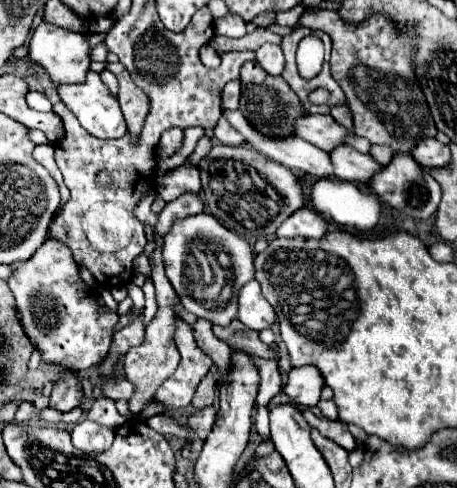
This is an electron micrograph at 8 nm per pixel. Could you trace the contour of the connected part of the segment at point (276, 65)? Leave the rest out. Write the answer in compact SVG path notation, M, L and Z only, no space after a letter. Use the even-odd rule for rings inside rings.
M265 44L261 46L257 52L257 62L261 64L261 68L269 74L281 74L283 72L283 52L281 52L281 46L275 46L275 44Z

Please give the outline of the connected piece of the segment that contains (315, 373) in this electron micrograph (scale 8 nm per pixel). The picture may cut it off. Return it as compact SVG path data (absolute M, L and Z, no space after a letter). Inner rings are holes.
M301 366L301 368L291 368L283 392L289 398L293 398L297 404L313 408L321 400L323 386L325 386L325 382L317 368Z

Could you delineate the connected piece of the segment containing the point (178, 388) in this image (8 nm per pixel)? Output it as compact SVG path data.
M177 318L175 344L181 354L181 362L173 372L173 376L169 376L169 380L165 380L157 390L157 400L167 404L169 410L185 408L191 404L191 398L199 382L213 364L213 360L209 360L209 356L205 356L205 352L197 348L193 328L181 318Z

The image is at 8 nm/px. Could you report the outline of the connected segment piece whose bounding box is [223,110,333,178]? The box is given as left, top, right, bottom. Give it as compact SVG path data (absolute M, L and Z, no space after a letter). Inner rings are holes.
M223 112L223 116L227 116L227 120L231 122L231 126L243 134L243 138L253 144L263 156L291 168L291 170L299 170L303 174L309 174L313 178L333 178L333 166L329 160L329 154L319 150L317 146L291 136L291 138L267 138L261 136L247 120L241 112Z

